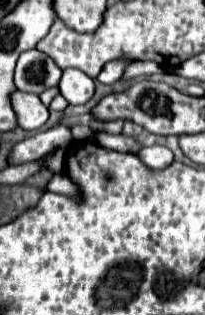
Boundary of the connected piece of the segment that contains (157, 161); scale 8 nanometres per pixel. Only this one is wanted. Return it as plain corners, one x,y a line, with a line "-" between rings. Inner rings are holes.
161,145
143,147
139,151
139,157
145,161
145,165
151,165
153,169
163,169
169,163
173,163
173,153
167,147
161,147

